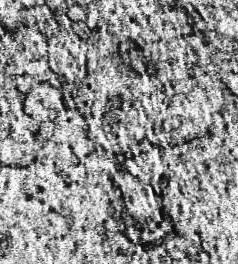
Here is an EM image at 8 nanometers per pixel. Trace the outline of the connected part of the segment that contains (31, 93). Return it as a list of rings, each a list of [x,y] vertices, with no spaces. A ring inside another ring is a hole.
[[[35,80],[31,84],[31,88],[25,92],[23,98],[23,110],[29,116],[35,116],[35,120],[43,122],[43,120],[53,120],[53,114],[64,108],[63,98],[60,90],[53,86],[49,86],[43,80]]]

